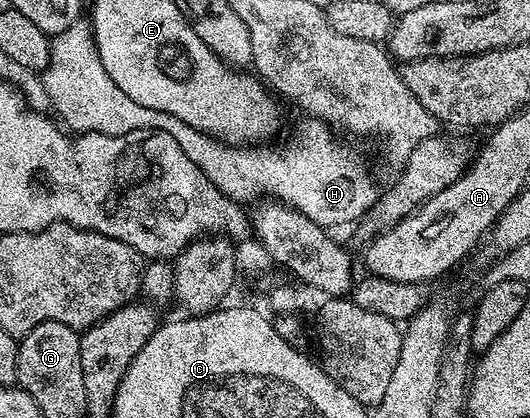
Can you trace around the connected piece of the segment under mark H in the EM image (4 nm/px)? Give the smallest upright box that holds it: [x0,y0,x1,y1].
[41,20,379,227]

